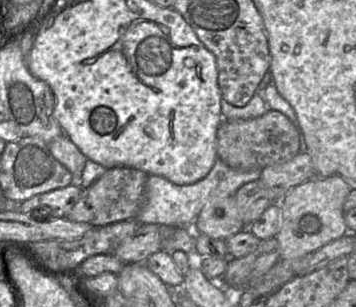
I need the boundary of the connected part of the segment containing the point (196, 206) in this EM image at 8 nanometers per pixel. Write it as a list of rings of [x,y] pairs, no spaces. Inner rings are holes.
[[[219,157],[210,172],[201,180],[187,185],[177,185],[160,175],[148,175],[145,185],[147,211],[137,214],[136,219],[142,223],[160,224],[162,226],[162,249],[168,253],[181,250],[192,259],[199,260],[196,250],[196,233],[192,226],[202,208],[213,198],[235,195],[244,184],[260,178],[263,169],[238,171],[229,167]]]

